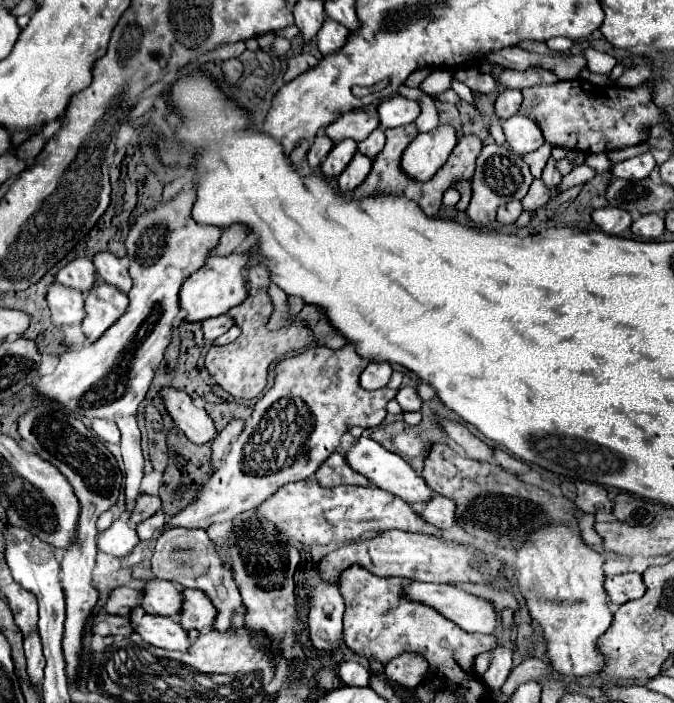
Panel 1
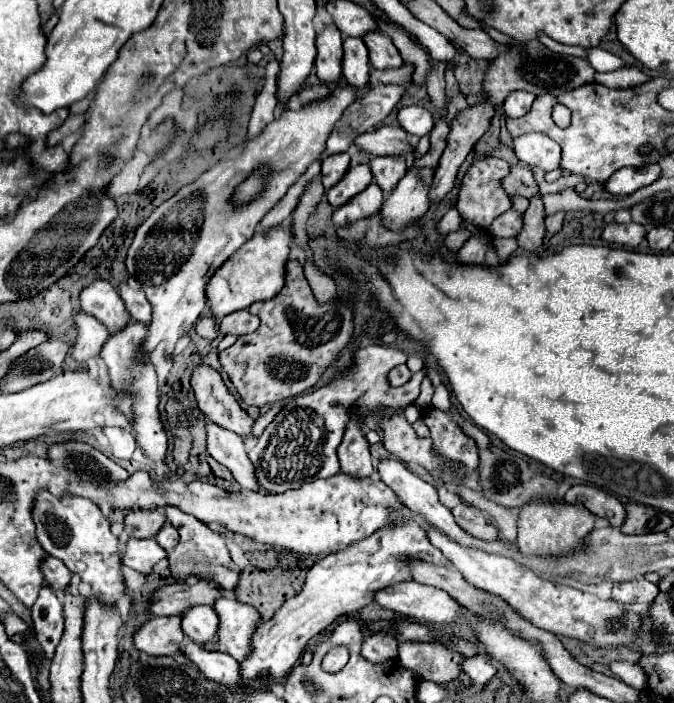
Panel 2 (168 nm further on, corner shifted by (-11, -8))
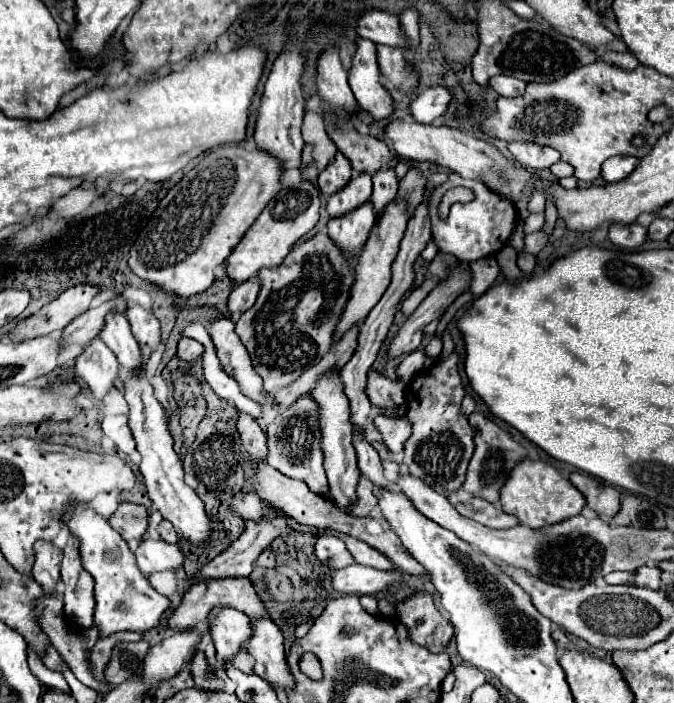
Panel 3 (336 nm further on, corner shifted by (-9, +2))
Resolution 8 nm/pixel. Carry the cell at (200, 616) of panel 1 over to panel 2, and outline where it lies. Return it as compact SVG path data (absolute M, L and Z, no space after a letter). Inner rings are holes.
M220 597L214 603L214 611L220 617L220 647L236 657L236 661L248 659L248 655L252 653L252 635L256 633L260 613L252 605L240 603L234 597Z

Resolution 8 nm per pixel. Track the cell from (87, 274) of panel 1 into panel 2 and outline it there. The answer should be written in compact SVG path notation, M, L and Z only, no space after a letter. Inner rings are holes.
M98 279L96 283L88 285L80 295L82 311L96 317L110 335L122 331L130 323L130 315L126 313L126 307L118 295L118 291L104 279Z

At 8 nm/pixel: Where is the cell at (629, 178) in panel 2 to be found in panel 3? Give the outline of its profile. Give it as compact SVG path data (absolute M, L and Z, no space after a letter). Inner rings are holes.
M612 157L610 161L604 161L602 177L608 183L618 183L626 179L638 167L638 163L640 163L638 157Z

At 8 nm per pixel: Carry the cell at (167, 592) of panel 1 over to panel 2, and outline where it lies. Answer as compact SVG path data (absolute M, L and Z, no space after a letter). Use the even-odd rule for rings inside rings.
M196 605L182 613L182 629L188 637L192 637L196 643L216 643L216 631L218 631L218 615L208 605Z

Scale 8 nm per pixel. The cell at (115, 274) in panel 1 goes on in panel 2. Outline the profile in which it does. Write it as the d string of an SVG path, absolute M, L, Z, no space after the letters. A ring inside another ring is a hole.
M122 283L120 285L120 297L126 305L126 311L132 315L132 319L148 327L148 323L152 319L152 311L150 311L148 299L144 297L144 291L136 291L128 283Z

